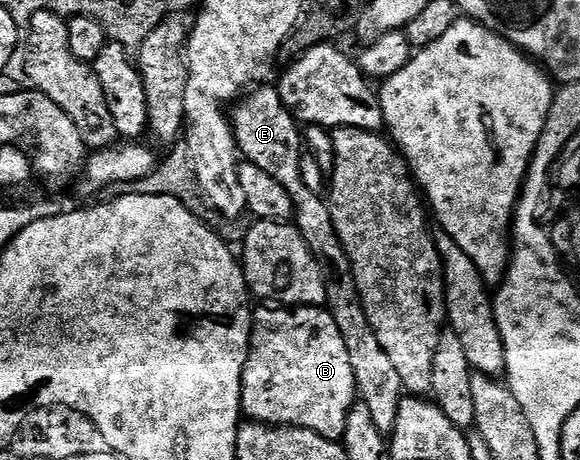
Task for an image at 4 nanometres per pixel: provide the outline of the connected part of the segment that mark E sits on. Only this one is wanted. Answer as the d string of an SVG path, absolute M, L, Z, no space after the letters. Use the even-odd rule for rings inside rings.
M264 83L245 92L231 106L230 122L232 134L236 137L236 148L239 156L247 164L262 167L262 171L266 171L270 179L276 179L282 187L286 187L292 200L295 227L316 256L316 262L319 263L321 270L326 274L328 286L326 308L331 313L334 323L338 323L338 331L342 331L346 351L350 351L350 367L354 367L359 400L366 407L370 407L370 415L374 415L374 427L378 427L380 433L390 435L398 419L400 400L406 395L402 387L402 379L398 379L398 371L394 363L390 363L390 355L382 351L378 343L378 335L374 335L366 319L366 311L360 302L360 293L356 290L352 264L338 239L329 202L325 198L323 201L320 193L310 191L310 187L302 183L301 126L282 103L279 88L272 86L271 89L270 86L271 84Z

